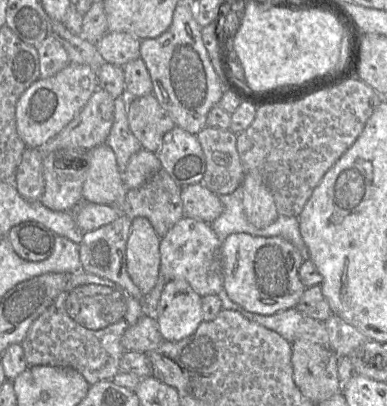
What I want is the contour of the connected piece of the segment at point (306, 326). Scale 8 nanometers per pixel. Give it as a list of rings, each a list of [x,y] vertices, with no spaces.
[[[224,288],[217,295],[222,302],[223,309],[238,311],[250,321],[277,332],[291,344],[296,340],[306,340],[326,348],[330,346],[324,321],[306,316],[299,312],[296,307],[272,315],[261,315],[249,312],[233,302]]]

